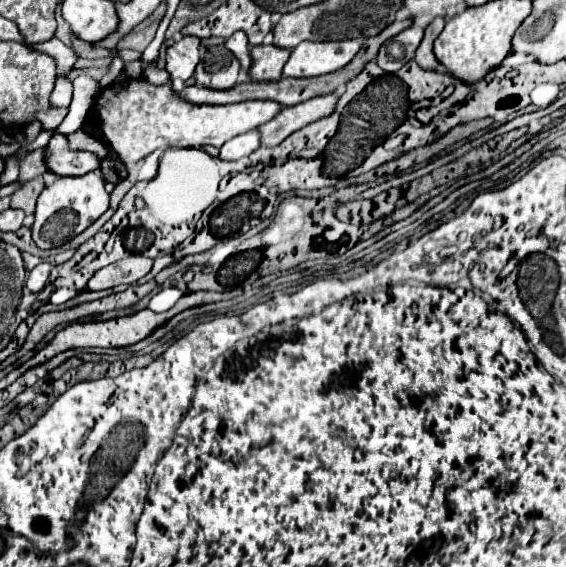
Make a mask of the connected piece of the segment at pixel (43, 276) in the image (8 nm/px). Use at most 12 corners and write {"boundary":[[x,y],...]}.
{"boundary":[[47,261],[31,269],[27,289],[39,293],[47,283],[51,265]]}

